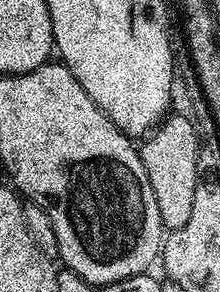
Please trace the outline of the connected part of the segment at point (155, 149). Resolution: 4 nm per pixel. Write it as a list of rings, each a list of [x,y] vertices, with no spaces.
[[[185,114],[173,115],[163,119],[140,143],[144,173],[148,173],[148,185],[152,185],[156,209],[160,209],[160,221],[167,232],[184,229],[192,213],[192,200],[196,194],[198,134]]]

